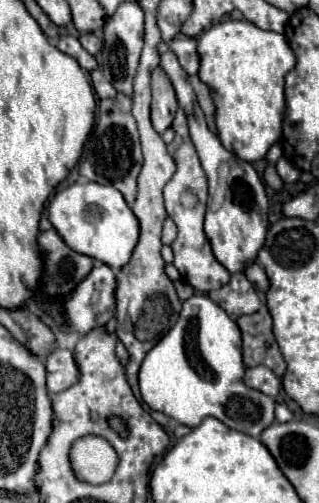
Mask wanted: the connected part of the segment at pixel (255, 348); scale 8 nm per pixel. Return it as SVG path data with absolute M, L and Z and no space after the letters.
M261 307L253 315L241 315L237 319L237 325L243 333L243 363L245 367L257 367L265 365L277 373L277 377L283 377L285 373L285 361L283 355L275 343L273 337L273 319L267 311L267 307Z

